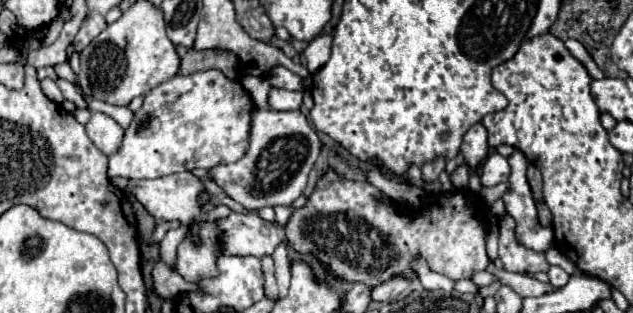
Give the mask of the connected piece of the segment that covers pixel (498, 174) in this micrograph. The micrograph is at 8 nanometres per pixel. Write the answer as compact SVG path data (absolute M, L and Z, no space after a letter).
M492 152L482 164L480 184L482 184L482 188L490 188L490 186L496 186L500 182L506 182L508 176L510 176L508 160L504 156L500 156L498 152Z

